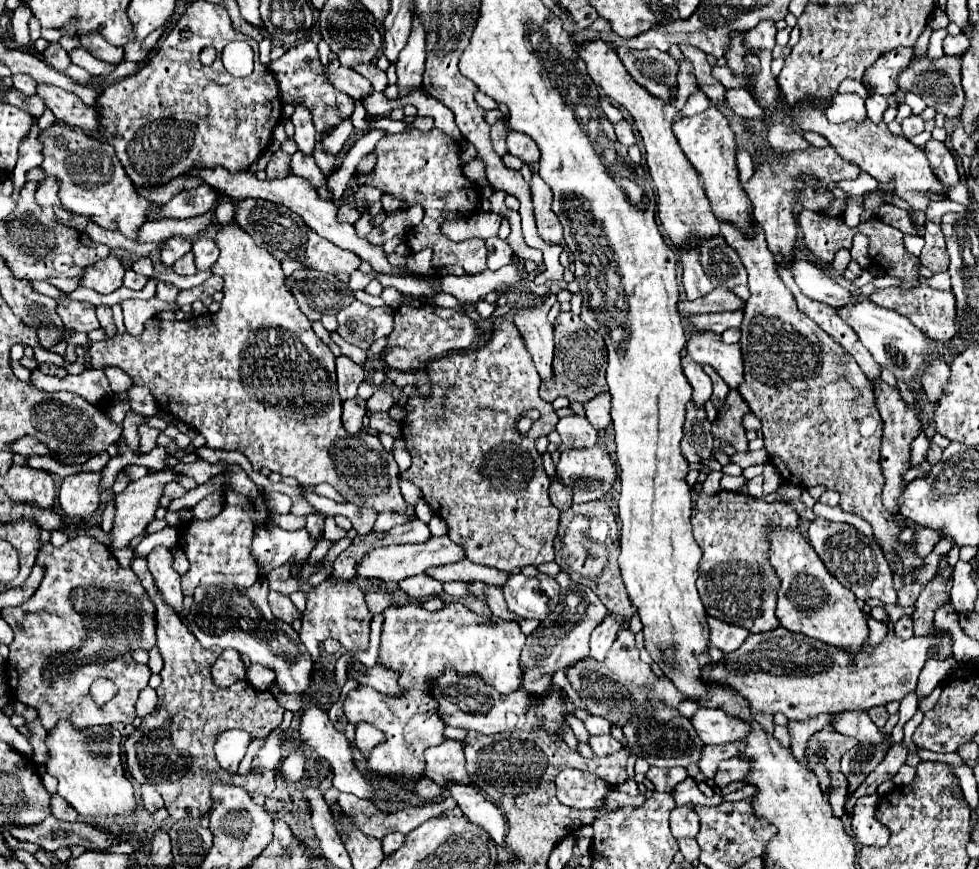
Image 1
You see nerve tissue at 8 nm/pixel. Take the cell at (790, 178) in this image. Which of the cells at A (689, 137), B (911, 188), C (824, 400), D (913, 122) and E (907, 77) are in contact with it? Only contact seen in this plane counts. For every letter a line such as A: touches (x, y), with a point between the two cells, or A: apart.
A: touches (749, 200)
B: touches (845, 158)
C: touches (765, 237)
D: apart
E: apart

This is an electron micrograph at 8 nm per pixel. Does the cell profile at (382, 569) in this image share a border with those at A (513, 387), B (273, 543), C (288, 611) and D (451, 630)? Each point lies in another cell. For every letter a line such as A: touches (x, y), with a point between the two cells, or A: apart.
A: touches (458, 543)
B: apart
C: apart
D: apart

